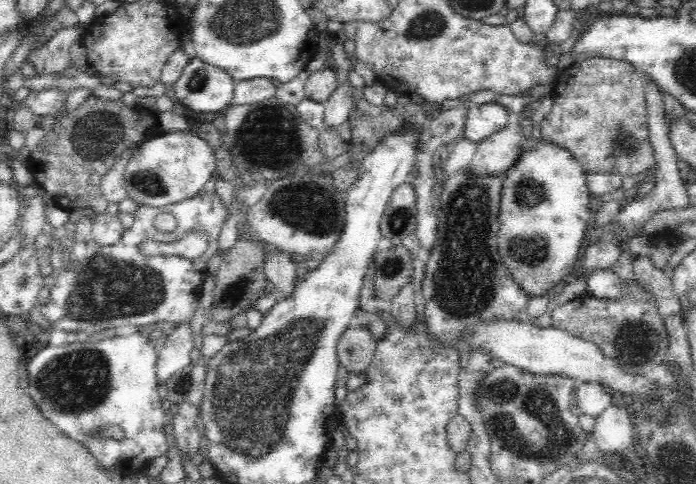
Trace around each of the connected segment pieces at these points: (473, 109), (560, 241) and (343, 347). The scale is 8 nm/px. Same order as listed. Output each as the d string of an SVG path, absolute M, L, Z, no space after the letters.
M496 103L471 105L467 111L467 121L462 137L476 145L480 144L491 134L502 130L509 121L508 111Z
M543 142L531 151L526 151L518 164L507 171L500 204L500 232L498 249L512 280L528 298L548 297L550 290L560 284L568 274L575 274L576 260L583 252L582 243L592 232L594 218L590 209L590 194L587 188L587 173L566 149Z
M366 326L346 328L336 346L339 365L344 366L349 374L362 374L372 360L376 343Z

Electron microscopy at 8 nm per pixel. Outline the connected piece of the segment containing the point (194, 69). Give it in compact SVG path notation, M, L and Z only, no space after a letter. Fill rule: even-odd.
M194 56L172 89L188 110L208 114L231 105L235 85L236 82L227 71L210 66Z

